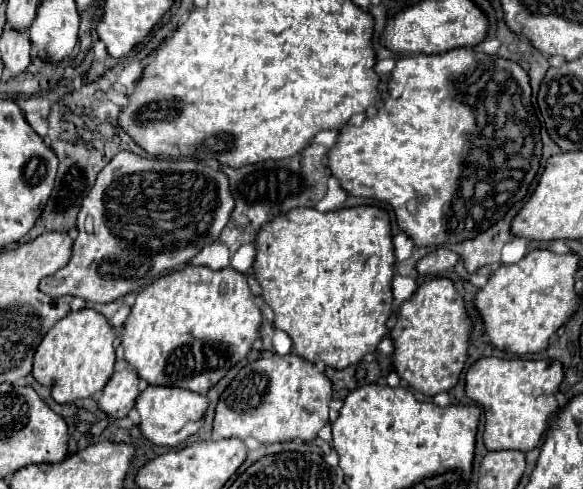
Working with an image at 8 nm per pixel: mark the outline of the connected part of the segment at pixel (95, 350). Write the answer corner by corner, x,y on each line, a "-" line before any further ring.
93,308
69,312
45,334
43,342
39,344
33,362
33,376
41,386
51,388
51,396
59,404
91,398
99,394
113,376
113,366
117,360
115,340
117,332
101,312

